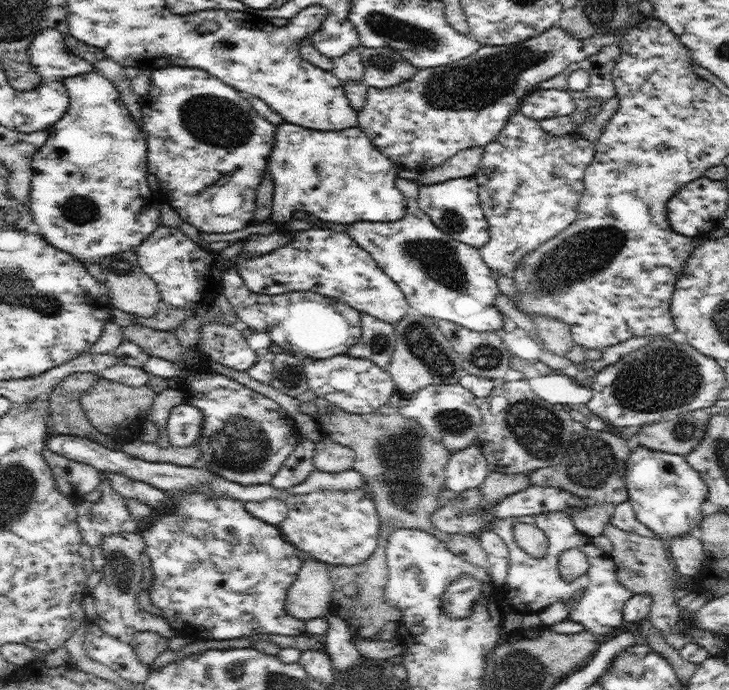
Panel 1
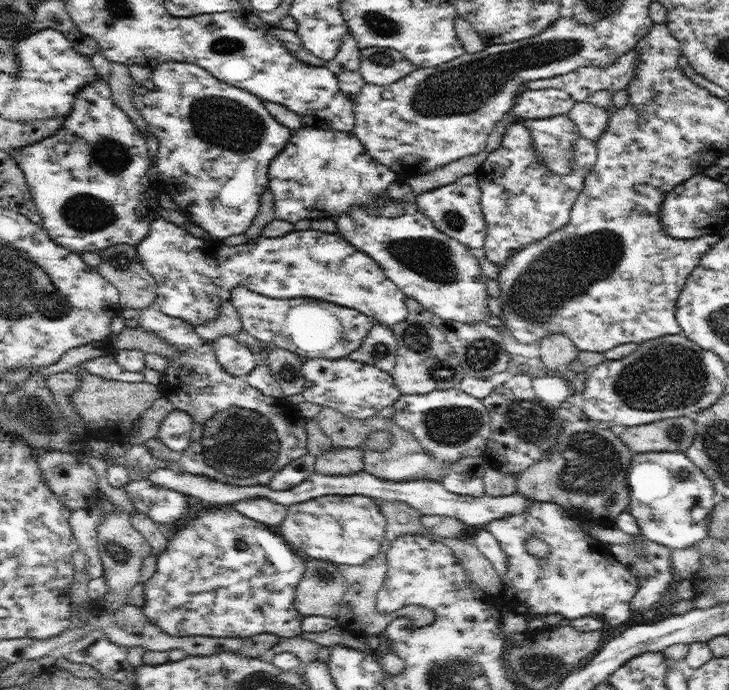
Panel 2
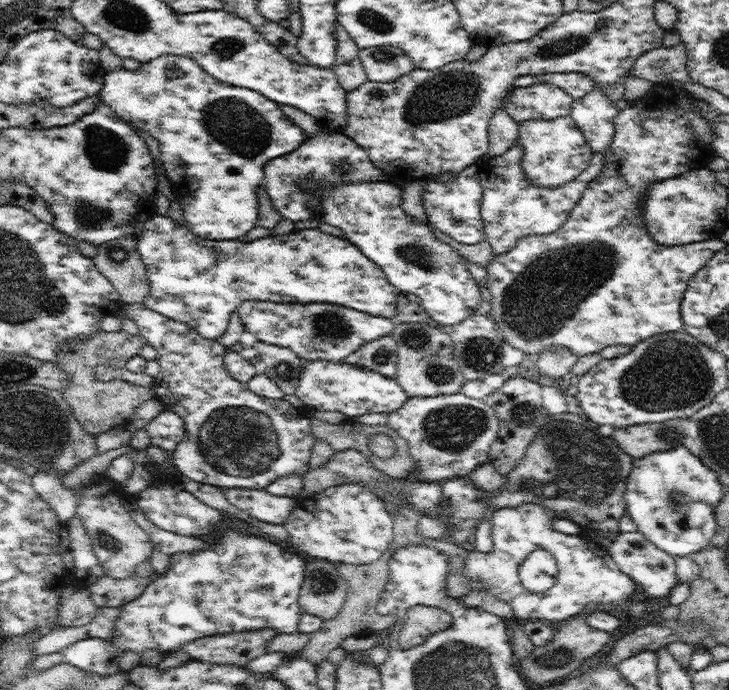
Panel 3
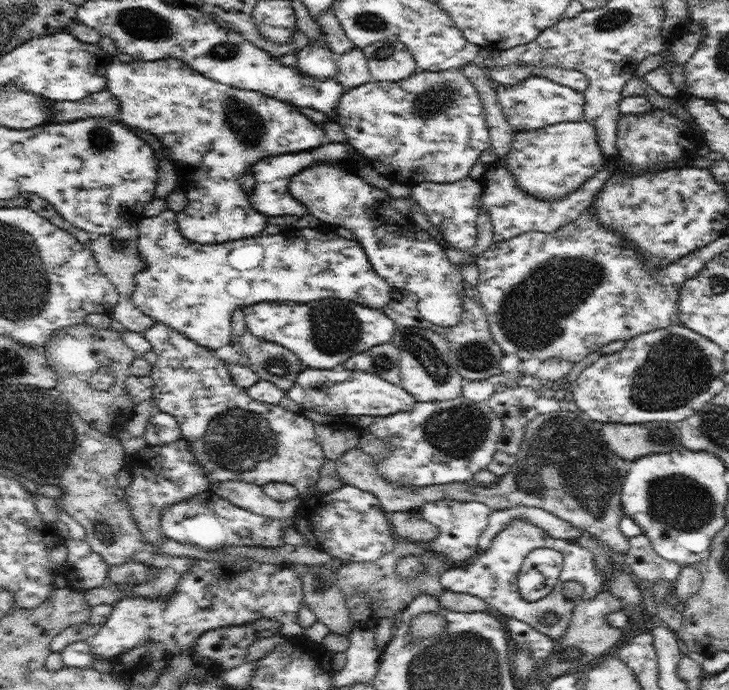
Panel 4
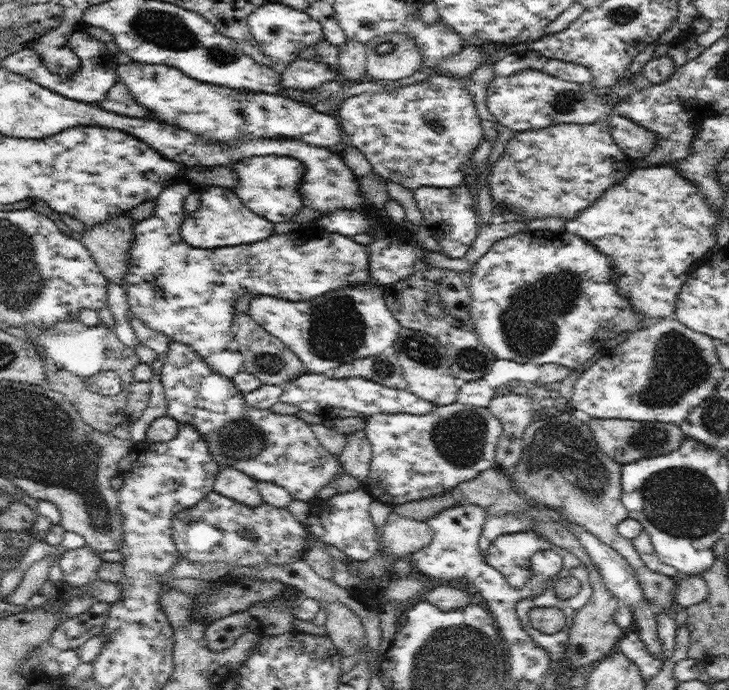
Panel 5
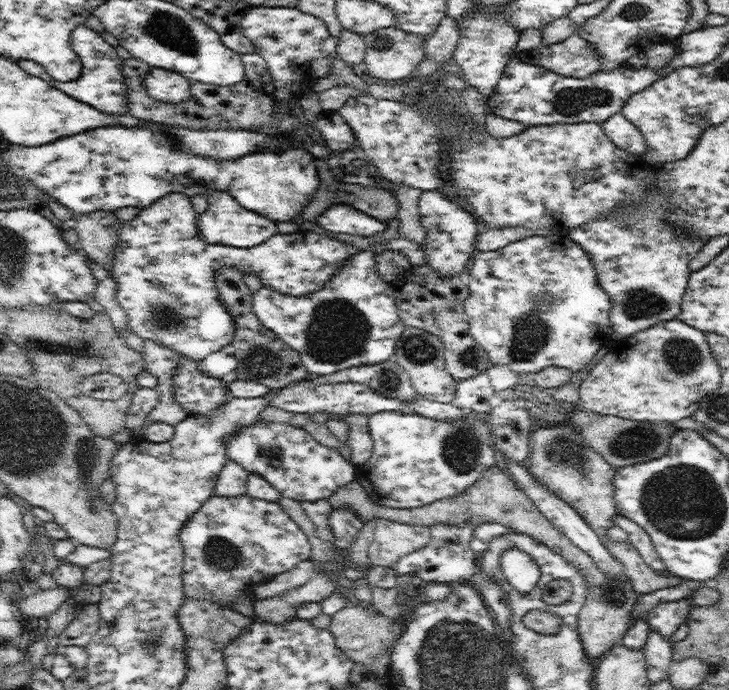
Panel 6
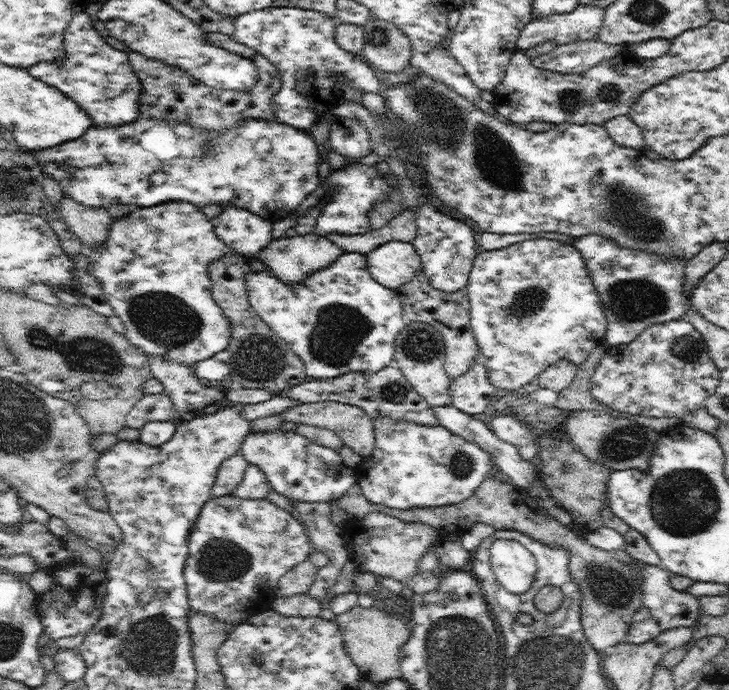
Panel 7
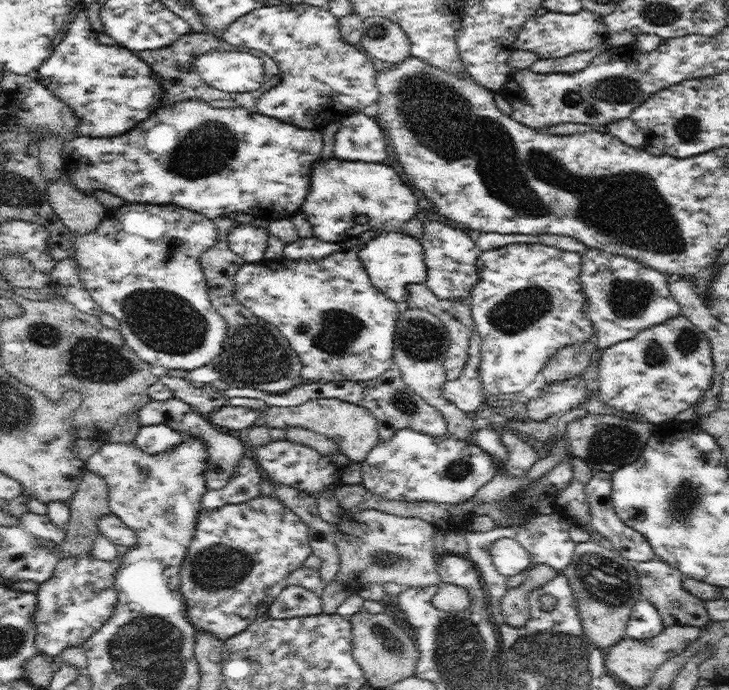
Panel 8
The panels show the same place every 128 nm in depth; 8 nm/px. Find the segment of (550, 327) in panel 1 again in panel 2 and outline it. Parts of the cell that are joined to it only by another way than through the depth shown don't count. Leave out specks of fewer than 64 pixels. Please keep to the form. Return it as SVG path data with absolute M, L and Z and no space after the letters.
M554 333L540 342L540 360L546 368L556 370L558 366L569 366L578 358L578 347L565 335Z

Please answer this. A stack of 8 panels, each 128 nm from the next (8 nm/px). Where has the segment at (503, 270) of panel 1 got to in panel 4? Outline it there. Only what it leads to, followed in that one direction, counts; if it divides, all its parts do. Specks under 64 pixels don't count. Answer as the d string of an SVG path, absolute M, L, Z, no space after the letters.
M616 159L608 160L603 167L591 176L578 190L554 200L544 200L522 190L515 181L514 175L509 168L499 164L499 161L486 166L486 170L478 180L483 186L481 206L486 208L490 214L493 228L493 243L506 242L512 240L514 236L530 231L540 231L541 233L553 233L555 230L570 224L576 220L583 210L593 204L595 196L600 192L604 183L619 168Z

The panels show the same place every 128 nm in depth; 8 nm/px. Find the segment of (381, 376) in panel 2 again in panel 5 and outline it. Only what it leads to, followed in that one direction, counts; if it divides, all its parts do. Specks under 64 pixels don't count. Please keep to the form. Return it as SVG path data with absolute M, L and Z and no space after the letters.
M306 372L283 387L280 401L297 406L310 414L322 414L327 419L360 416L367 418L376 413L428 414L434 405L415 395L408 389L394 389L372 382L367 378L352 376L334 378L331 374Z

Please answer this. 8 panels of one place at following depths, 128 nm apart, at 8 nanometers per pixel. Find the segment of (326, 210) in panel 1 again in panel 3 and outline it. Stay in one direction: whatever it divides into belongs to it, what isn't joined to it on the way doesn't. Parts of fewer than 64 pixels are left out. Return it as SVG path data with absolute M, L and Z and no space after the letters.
M321 131L318 136L310 136L296 149L281 157L266 161L263 165L263 185L270 196L273 207L284 219L310 220L320 218L320 198L301 189L302 180L314 178L325 179L330 184L376 182L389 180L390 176L372 164L370 157L363 148L360 148L352 138L344 132L331 134Z

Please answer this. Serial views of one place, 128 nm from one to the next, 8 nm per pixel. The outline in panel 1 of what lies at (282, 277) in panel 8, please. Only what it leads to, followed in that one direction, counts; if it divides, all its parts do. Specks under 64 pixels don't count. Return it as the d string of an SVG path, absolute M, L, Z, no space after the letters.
M229 266L222 276L221 290L220 294L223 294L230 301L241 322L245 322L246 326L253 332L266 332L270 336L271 342L281 346L284 350L301 353L304 357L316 360L329 359L347 353L360 340L362 334L361 312L336 298L296 291L278 293L277 295L256 294L242 283L235 266Z

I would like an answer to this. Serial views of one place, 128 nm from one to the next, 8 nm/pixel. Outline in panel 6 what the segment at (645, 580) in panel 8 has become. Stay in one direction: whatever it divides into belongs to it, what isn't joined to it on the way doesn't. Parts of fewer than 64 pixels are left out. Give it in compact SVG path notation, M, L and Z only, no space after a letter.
M690 598L677 601L662 601L654 605L647 613L647 621L656 632L659 632L666 640L676 632L679 626L687 622L691 612L692 602Z

